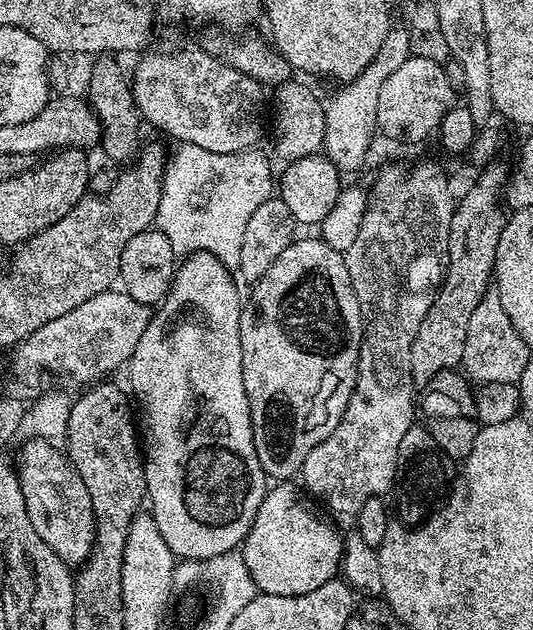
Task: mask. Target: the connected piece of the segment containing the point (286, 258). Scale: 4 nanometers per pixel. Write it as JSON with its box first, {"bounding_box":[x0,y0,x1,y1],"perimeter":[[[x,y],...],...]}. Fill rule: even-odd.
{"bounding_box":[240,236,362,483],"perimeter":[[[317,236],[295,239],[290,242],[284,251],[280,251],[280,259],[272,263],[272,267],[253,286],[254,294],[248,297],[248,304],[242,310],[240,319],[240,347],[242,348],[242,374],[244,375],[244,391],[248,395],[248,407],[252,415],[252,431],[256,443],[256,455],[260,459],[260,467],[264,467],[267,478],[282,483],[299,472],[308,459],[308,451],[316,447],[318,443],[324,443],[332,431],[340,423],[344,411],[348,407],[348,399],[356,387],[358,378],[358,356],[360,355],[360,343],[362,342],[362,316],[360,315],[360,303],[356,303],[356,291],[352,287],[352,279],[348,275],[348,267],[343,254],[337,253],[328,243],[324,243]]]}

